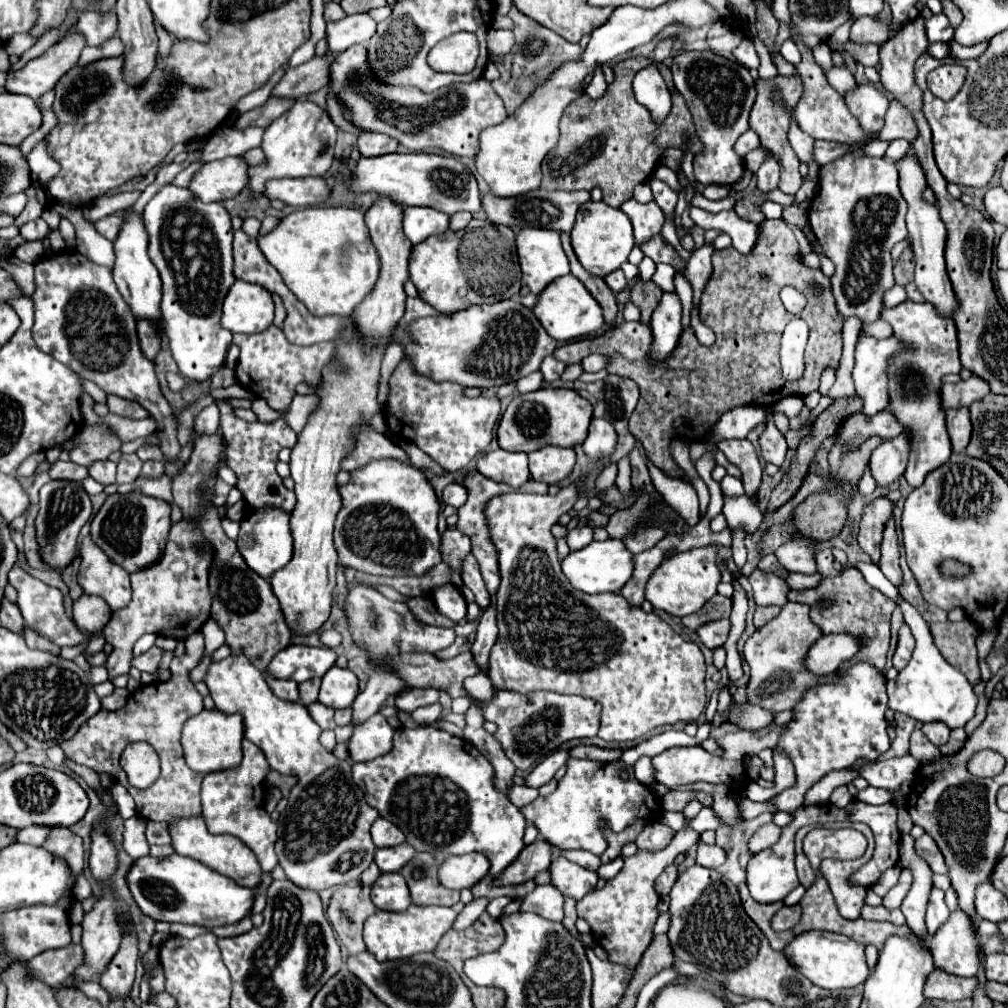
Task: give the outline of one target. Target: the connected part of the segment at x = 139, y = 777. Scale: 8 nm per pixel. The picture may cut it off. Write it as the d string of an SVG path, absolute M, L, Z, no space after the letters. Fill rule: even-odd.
M146 742L128 744L120 755L120 765L136 789L148 789L160 775L160 759Z

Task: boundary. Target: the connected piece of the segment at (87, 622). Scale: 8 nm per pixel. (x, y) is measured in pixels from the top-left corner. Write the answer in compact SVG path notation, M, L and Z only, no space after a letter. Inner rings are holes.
M80 595L74 605L72 605L72 613L74 613L74 621L82 631L94 633L94 631L102 631L104 625L110 621L110 609L104 603L104 599L94 597L94 595Z

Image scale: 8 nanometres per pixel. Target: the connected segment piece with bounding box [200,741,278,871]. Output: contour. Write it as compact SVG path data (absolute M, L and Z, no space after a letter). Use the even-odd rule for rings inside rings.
M244 741L242 743L244 759L236 771L224 771L224 775L206 775L202 781L202 819L212 833L228 833L238 837L244 845L248 845L254 855L258 857L264 871L272 871L274 865L278 865L278 859L274 855L274 843L276 843L276 823L270 819L268 811L264 809L264 801L256 801L254 789L262 785L268 763L264 759L264 753L254 743Z

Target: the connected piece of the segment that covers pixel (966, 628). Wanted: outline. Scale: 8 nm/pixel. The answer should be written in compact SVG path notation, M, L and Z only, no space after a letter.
M964 619L960 623L932 623L930 633L942 657L976 685L982 679L976 655L976 637L980 629L970 619Z

